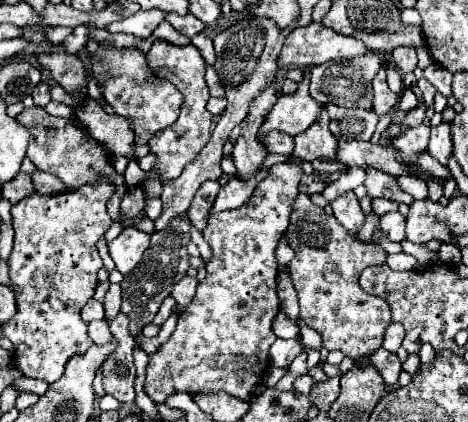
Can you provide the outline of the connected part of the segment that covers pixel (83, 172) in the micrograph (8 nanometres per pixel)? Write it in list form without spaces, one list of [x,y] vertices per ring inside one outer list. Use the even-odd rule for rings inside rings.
[[[41,106],[25,108],[21,114],[17,114],[17,122],[31,132],[31,140],[29,140],[29,148],[27,148],[29,160],[39,170],[51,172],[57,178],[61,178],[65,186],[77,188],[77,186],[83,186],[83,184],[93,184],[92,181],[97,180],[97,176],[101,176],[101,174],[109,176],[109,180],[117,186],[117,194],[111,198],[111,218],[115,222],[123,220],[119,204],[121,204],[121,200],[127,192],[127,184],[125,184],[123,174],[115,172],[115,168],[111,164],[111,152],[107,150],[105,144],[95,140],[89,134],[89,130],[77,126],[71,118],[53,118]]]

